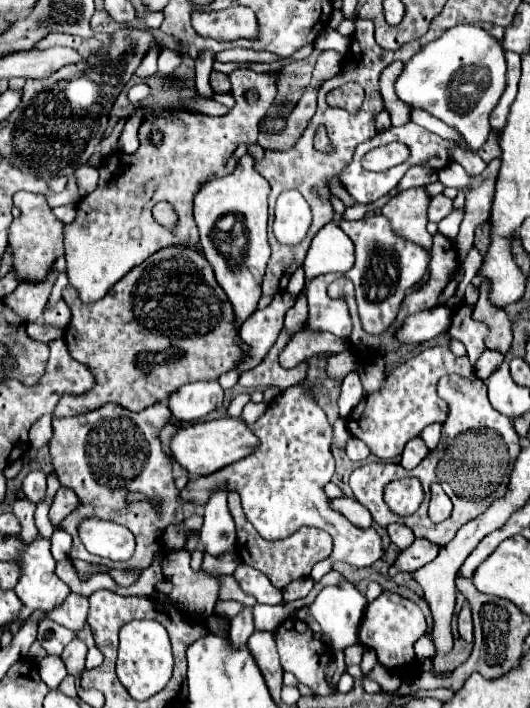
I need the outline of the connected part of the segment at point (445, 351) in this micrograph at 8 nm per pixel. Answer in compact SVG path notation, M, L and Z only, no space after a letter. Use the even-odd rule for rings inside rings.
M443 346L427 348L415 358L397 366L387 374L381 390L363 396L361 402L349 414L347 428L351 436L363 440L371 448L371 452L381 460L391 460L399 456L405 444L417 438L425 426L433 422L443 424L447 420L449 406L437 394L437 382L445 374L459 374L469 380L475 378L469 358L457 358L449 348Z

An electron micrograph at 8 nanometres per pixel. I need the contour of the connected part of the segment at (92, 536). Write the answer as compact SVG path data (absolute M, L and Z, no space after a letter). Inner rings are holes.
M83 518L79 538L91 554L109 560L129 560L135 550L135 538L125 526L99 518Z

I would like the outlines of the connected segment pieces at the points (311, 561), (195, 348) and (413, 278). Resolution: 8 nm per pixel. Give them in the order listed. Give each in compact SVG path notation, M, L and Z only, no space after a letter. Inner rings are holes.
M235 490L229 492L229 512L235 520L237 550L239 550L241 560L245 564L257 568L259 572L263 572L275 588L285 588L289 584L289 580L299 578L303 574L311 574L311 568L317 562L321 562L323 558L327 558L331 548L333 548L333 540L329 538L329 534L319 530L319 528L301 528L285 540L265 540L265 538L261 538L257 534L257 530L251 526L251 522L245 518L240 496Z
M169 246L143 264L133 268L125 278L121 278L111 294L105 294L101 300L85 304L79 300L73 286L63 290L63 300L71 308L71 322L65 328L65 342L71 358L85 364L93 378L95 386L81 396L63 394L61 402L53 410L53 418L87 414L101 408L107 402L119 404L127 410L145 410L157 402L165 402L173 390L189 382L199 380L217 380L221 374L229 372L243 358L243 350L237 346L237 330L233 326L233 308L217 284L211 264L195 248Z
M375 214L371 218L361 218L355 222L337 218L337 224L354 244L355 262L353 268L345 274L345 278L349 278L355 286L361 324L369 334L381 334L391 326L391 322L387 320L387 296L393 292L393 296L389 296L389 318L393 318L393 314L399 312L401 290L405 290L407 294L407 290L413 288L423 278L431 254L423 246L399 236L383 214ZM391 256L393 256L393 264L391 264Z

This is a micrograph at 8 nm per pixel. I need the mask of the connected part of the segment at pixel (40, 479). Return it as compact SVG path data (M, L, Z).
M31 470L25 478L23 478L23 492L25 492L25 498L31 500L31 502L39 502L46 497L46 474L41 470Z

